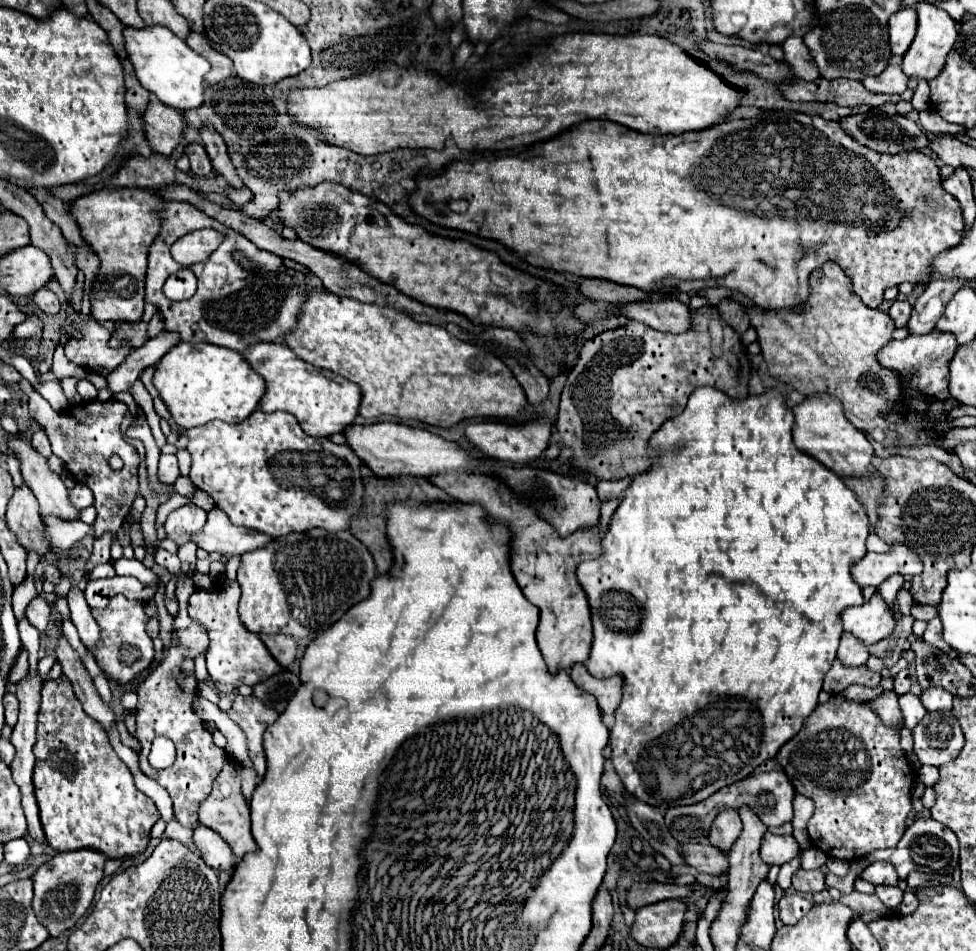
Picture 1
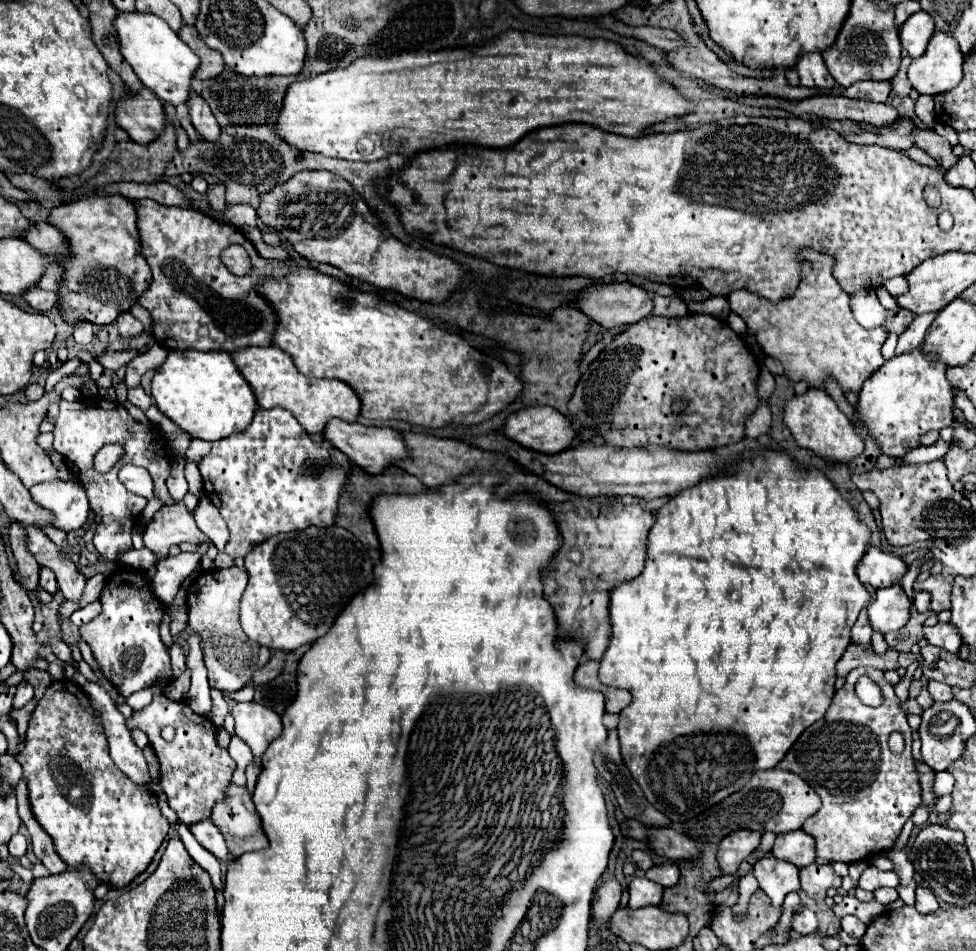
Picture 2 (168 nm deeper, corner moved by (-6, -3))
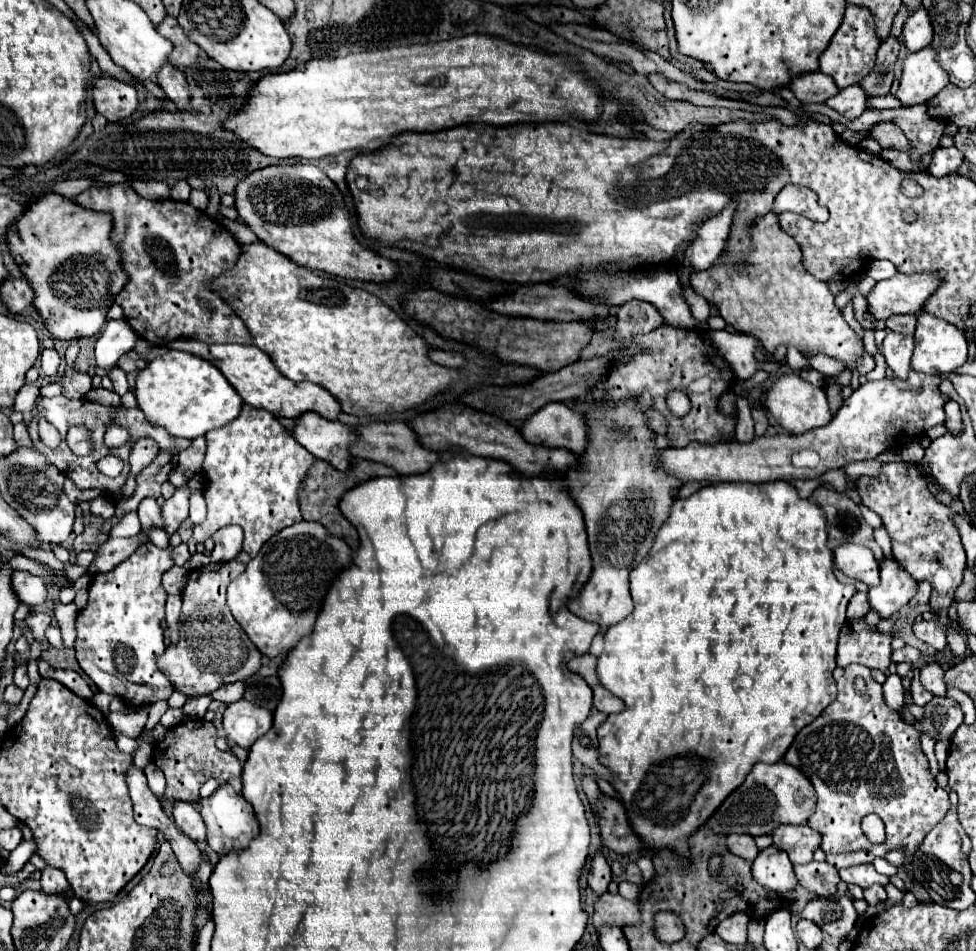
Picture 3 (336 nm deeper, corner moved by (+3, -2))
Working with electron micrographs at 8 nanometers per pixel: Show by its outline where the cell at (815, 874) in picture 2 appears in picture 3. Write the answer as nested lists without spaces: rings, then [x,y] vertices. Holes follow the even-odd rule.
[[[811,861],[807,865],[797,865],[795,877],[797,877],[799,885],[805,887],[815,897],[833,895],[837,891],[839,881],[841,881],[837,869],[833,865],[829,865],[827,861],[825,863]]]

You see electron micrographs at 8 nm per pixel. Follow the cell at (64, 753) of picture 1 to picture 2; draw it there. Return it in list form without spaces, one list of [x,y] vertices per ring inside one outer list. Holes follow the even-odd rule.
[[[72,680],[52,682],[40,698],[26,732],[26,746],[16,756],[28,784],[28,800],[38,824],[54,842],[54,850],[70,868],[90,868],[98,882],[112,888],[128,886],[152,862],[164,842],[170,822],[162,816],[156,796],[122,776],[108,754],[108,740],[88,696]]]

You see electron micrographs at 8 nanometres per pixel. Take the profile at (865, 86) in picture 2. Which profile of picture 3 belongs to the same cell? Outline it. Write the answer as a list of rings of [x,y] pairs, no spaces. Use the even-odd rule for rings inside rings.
[[[853,85],[853,87],[841,89],[837,95],[827,99],[825,103],[829,107],[833,107],[845,119],[855,119],[855,117],[859,117],[865,111],[867,95],[865,95],[865,91],[859,85]]]

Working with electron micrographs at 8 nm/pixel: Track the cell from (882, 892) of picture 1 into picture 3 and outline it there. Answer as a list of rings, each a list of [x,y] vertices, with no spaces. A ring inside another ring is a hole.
[[[873,885],[873,887],[867,887],[867,889],[865,889],[865,901],[867,901],[869,905],[881,903],[881,901],[885,901],[885,899],[887,899],[887,893],[885,893],[885,889],[883,889],[881,885]]]

